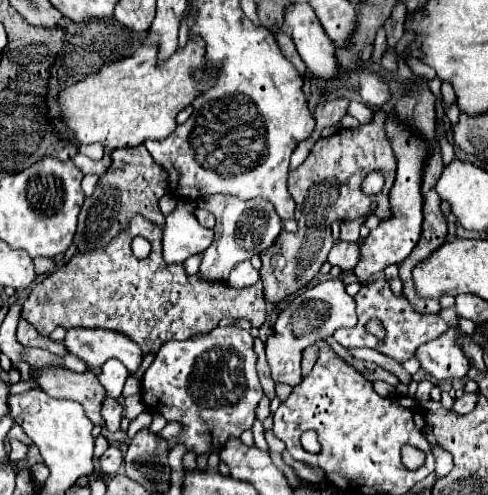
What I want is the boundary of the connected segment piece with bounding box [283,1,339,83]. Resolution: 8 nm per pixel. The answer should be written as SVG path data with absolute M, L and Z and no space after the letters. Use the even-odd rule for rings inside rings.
M293 1L285 9L285 25L291 29L291 39L315 79L337 81L339 65L333 53L333 41L323 31L313 7L309 3Z

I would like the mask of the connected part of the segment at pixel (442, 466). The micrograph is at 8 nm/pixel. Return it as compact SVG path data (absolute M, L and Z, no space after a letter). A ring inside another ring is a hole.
M431 443L431 451L433 451L433 457L435 457L437 477L445 477L453 469L453 457L439 443Z

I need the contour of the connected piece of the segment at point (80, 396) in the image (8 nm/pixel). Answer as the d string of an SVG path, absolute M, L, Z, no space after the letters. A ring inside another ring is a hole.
M53 367L53 371L37 371L35 381L53 399L71 399L83 405L87 417L95 425L105 425L101 419L101 403L105 399L105 389L101 387L93 371L75 373L67 367Z

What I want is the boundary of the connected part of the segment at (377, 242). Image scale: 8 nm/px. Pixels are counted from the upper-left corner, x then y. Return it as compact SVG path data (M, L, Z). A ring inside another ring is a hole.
M393 115L387 119L387 135L393 143L393 151L397 155L397 179L395 185L389 191L389 203L391 203L391 215L389 219L383 219L377 229L369 233L369 237L361 243L361 261L353 269L361 283L365 283L371 275L387 269L389 265L397 265L413 251L413 247L419 241L421 235L421 221L423 221L423 197L421 197L421 169L429 155L429 147L421 143L419 137L409 133Z

